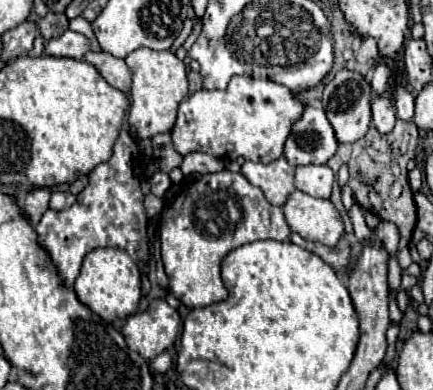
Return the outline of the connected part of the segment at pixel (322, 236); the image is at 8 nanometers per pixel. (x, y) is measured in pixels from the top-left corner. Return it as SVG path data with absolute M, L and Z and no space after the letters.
M294 191L286 205L282 207L284 209L284 215L286 215L286 221L290 225L292 231L300 233L306 241L318 241L322 245L328 245L332 249L336 249L338 241L342 239L344 235L344 223L342 223L342 217L340 213L336 211L336 207L332 205L330 199L316 199L308 193L302 193L302 191Z

